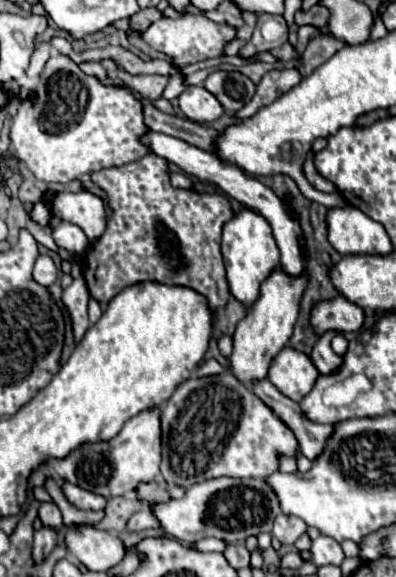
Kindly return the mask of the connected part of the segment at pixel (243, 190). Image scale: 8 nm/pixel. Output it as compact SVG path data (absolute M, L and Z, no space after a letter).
M148 132L142 142L146 142L146 146L156 152L158 156L166 158L168 162L180 166L184 172L204 180L204 182L210 182L210 184L216 184L218 188L222 188L224 194L228 194L230 198L238 200L240 204L244 204L246 208L262 214L268 224L272 226L272 234L274 234L274 240L280 248L280 268L284 274L292 276L292 278L298 278L304 274L306 270L306 258L304 258L304 252L302 252L302 246L300 246L300 240L302 240L302 228L300 228L300 222L294 218L290 206L278 198L268 186L264 186L260 180L256 180L254 176L248 176L244 170L240 170L238 166L234 166L232 162L226 162L222 158L218 158L216 154L210 154L210 152L204 152L204 150L198 150L196 146L190 146L188 142L182 142L178 138L172 138L172 136L166 136L166 134L158 134L158 132Z

